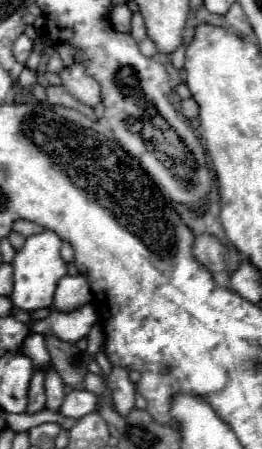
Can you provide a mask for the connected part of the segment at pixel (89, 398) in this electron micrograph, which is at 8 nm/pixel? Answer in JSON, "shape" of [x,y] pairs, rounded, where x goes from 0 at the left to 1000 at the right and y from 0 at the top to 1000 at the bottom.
{"shape":[[[271,869],[233,900],[233,918],[271,931],[317,931],[363,913],[370,913],[370,882],[332,869]]]}

